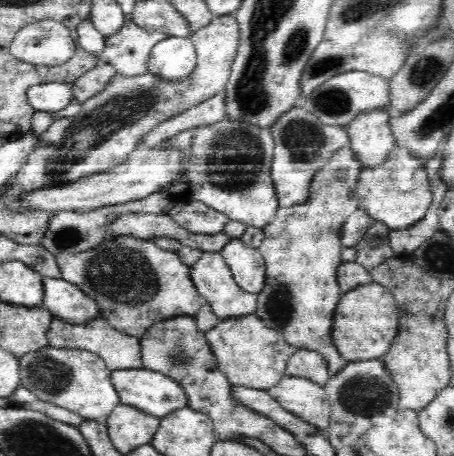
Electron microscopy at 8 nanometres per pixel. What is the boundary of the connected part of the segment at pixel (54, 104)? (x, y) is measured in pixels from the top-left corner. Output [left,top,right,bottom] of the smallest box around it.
[27,82,73,113]

